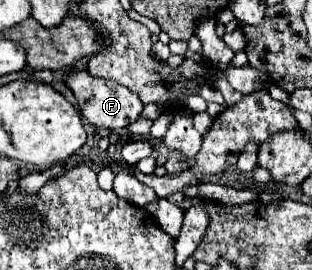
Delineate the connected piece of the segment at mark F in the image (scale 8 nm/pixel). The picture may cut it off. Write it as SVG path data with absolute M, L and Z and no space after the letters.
M74 72L66 78L66 84L74 92L78 106L80 106L82 114L86 116L86 120L98 128L126 128L128 124L136 122L142 114L144 104L140 102L140 98L132 90L118 86L118 82L94 78L88 72Z

